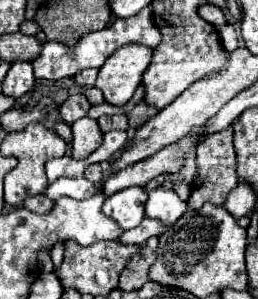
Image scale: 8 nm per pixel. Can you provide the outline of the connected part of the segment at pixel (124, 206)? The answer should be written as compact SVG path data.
M132 186L108 196L102 206L102 212L108 218L116 220L122 230L130 230L144 220L144 202L146 190L140 186Z

